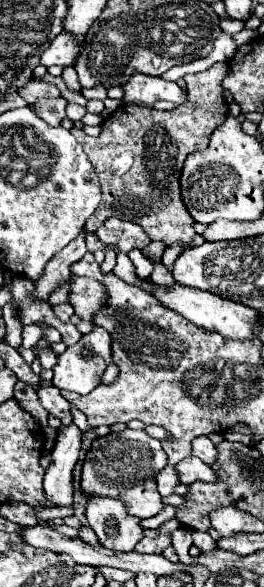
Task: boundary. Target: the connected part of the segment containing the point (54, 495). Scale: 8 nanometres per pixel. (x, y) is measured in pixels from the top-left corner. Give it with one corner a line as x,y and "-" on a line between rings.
72,423
62,429
52,449
52,463
44,475
44,495
54,507
74,505
74,467
80,455
80,429

